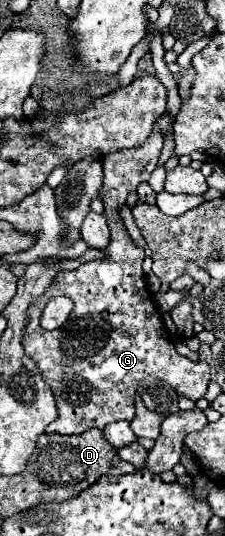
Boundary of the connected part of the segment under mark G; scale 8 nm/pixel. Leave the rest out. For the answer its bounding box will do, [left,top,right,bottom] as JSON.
[23,128,209,434]

